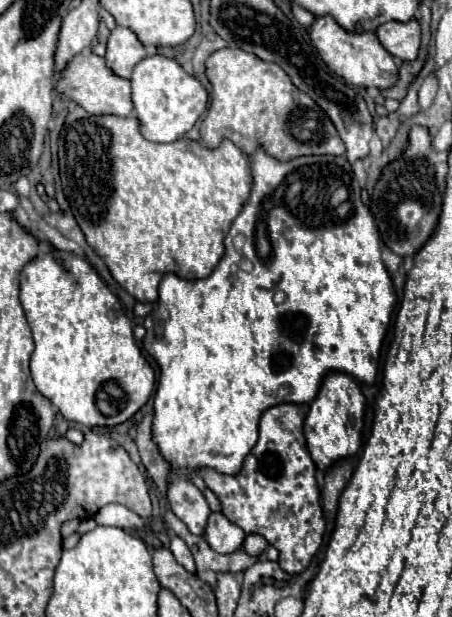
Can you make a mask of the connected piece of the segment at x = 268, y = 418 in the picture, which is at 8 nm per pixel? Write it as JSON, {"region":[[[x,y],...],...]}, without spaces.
{"region":[[[277,404],[267,408],[259,422],[259,440],[245,456],[237,474],[227,476],[213,468],[199,470],[199,476],[219,498],[223,514],[247,534],[261,534],[275,546],[279,550],[279,566],[289,574],[299,574],[309,566],[325,532],[315,480],[317,466],[303,436],[307,412],[307,404]]]}

